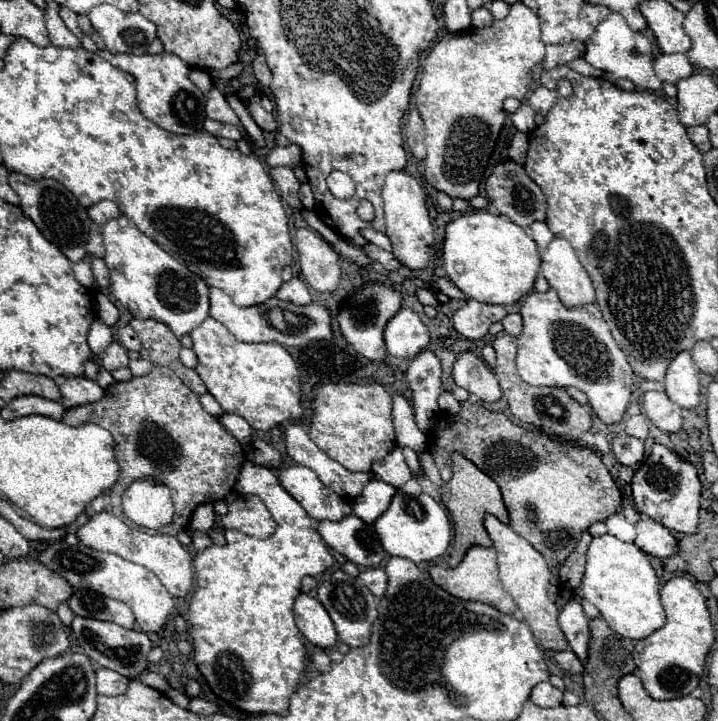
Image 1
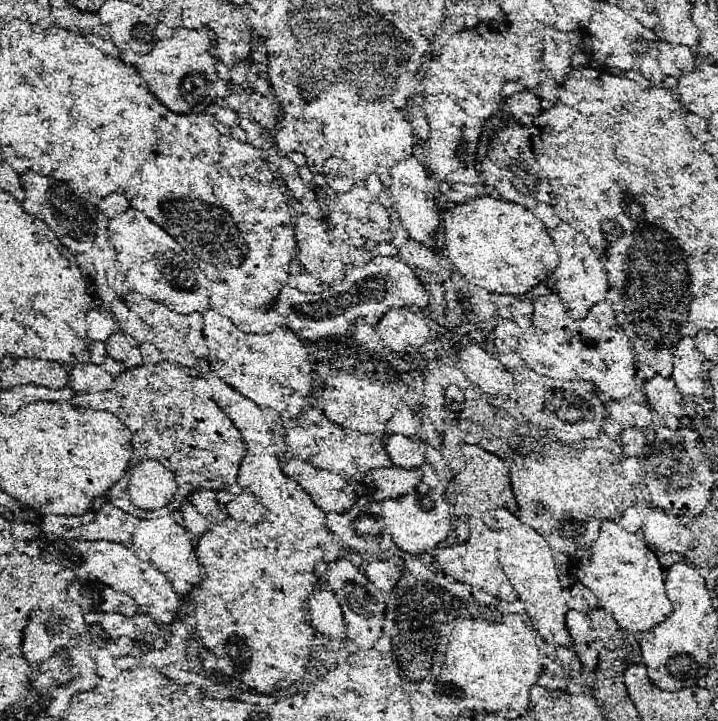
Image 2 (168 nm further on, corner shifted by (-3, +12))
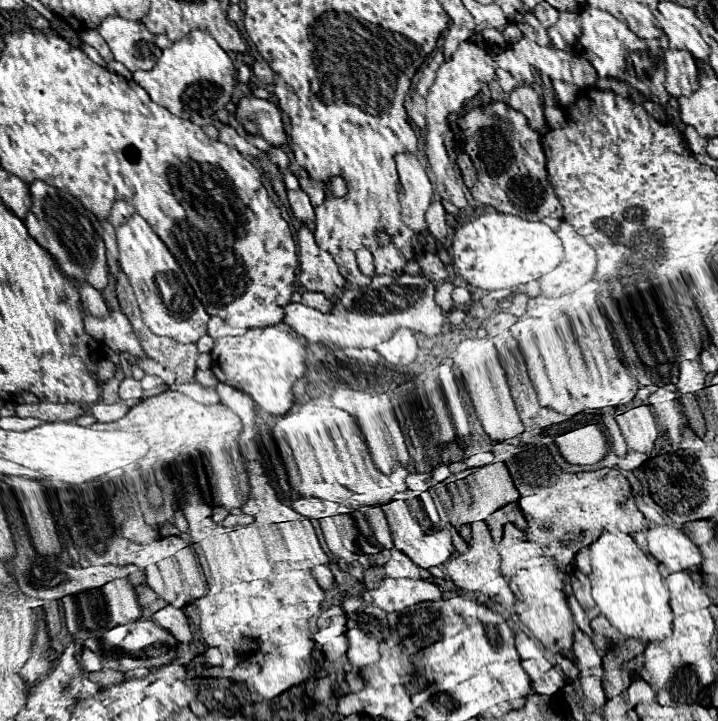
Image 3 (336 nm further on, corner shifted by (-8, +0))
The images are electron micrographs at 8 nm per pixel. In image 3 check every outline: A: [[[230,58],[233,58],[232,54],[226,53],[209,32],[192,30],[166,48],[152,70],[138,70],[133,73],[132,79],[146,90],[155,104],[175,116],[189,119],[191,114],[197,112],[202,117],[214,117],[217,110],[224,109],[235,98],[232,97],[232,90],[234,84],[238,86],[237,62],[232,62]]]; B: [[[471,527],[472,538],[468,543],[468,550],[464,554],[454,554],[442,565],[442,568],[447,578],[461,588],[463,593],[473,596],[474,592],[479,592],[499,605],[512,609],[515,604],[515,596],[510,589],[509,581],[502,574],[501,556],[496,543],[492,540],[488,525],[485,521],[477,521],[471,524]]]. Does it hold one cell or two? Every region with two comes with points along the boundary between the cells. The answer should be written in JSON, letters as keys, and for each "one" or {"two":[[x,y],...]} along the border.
{"A":"one","B":"one"}

